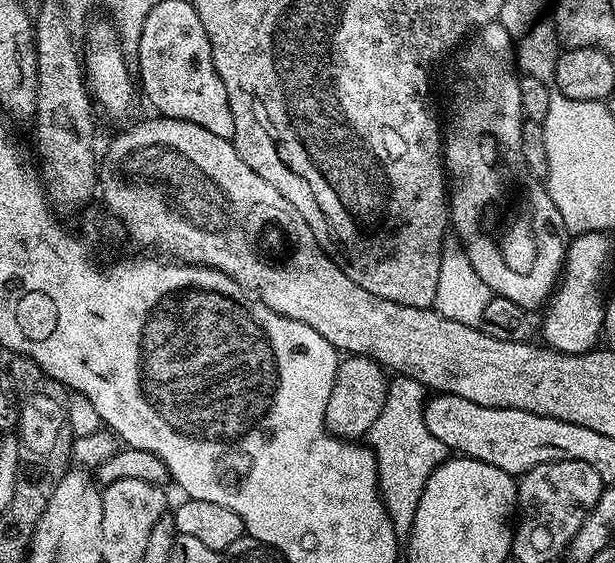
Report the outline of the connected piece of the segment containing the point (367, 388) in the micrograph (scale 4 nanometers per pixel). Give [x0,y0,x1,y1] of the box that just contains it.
[325,355,389,440]

